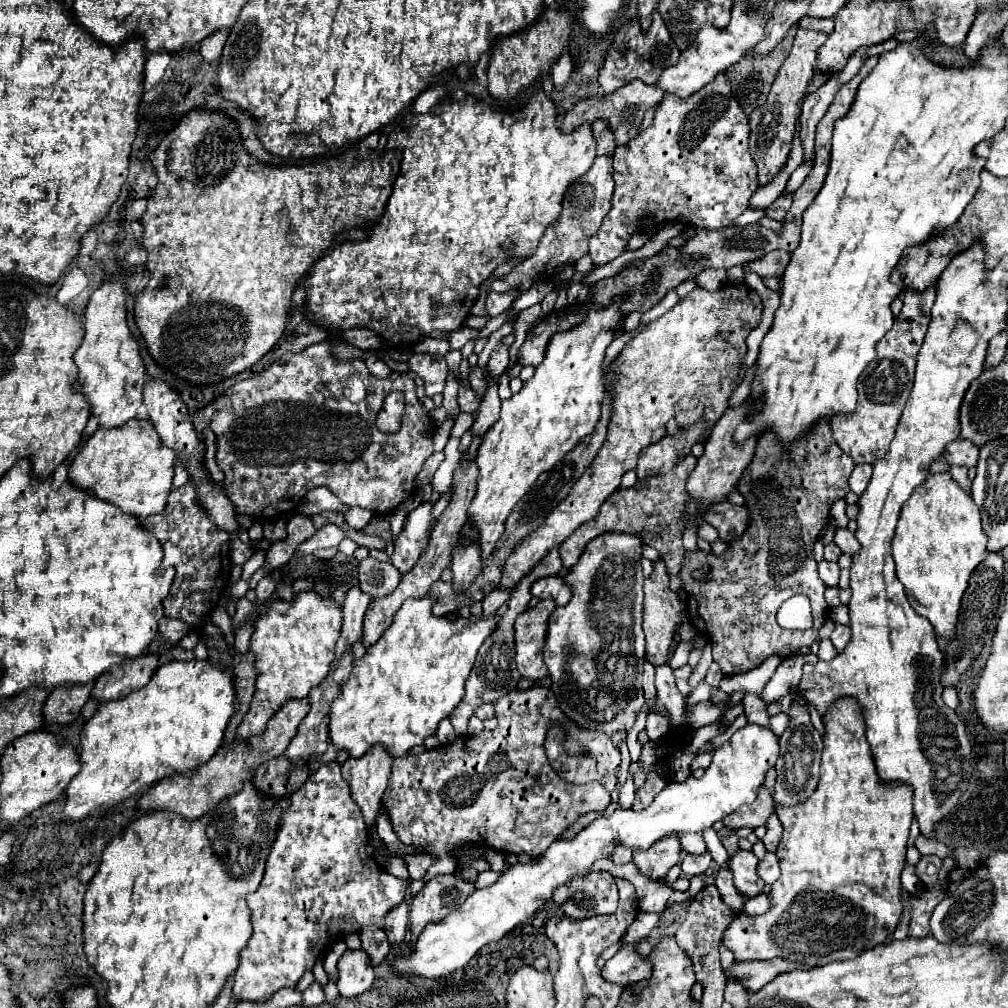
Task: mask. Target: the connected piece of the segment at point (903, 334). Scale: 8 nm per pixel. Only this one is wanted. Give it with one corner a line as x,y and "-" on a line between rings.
935,285
931,287
931,291
903,293
903,309
895,319
893,329
887,331
887,335
877,343
877,357
865,367
865,371
859,377
857,409
851,415
833,415
833,419
829,419
835,443
855,463
857,457
861,463
873,463
889,451
895,427
913,389
915,361
929,325
933,303
935,303

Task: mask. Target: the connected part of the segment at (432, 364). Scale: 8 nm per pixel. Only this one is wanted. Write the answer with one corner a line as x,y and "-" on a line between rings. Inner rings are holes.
413,353
409,359
409,365
411,365
411,371
423,379
427,397
433,397
435,393
441,393
445,389
445,379
449,369
443,355

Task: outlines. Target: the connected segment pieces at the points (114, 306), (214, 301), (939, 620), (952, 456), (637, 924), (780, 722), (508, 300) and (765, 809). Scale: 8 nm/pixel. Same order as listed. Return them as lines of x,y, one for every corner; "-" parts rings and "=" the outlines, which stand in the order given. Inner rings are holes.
105,279
103,285
93,291
83,321
85,339
73,357
79,367
83,393
91,403
91,415
99,417
99,425
105,429
119,427
133,419
143,403
141,389
145,383
145,363
141,359
139,345
127,325
125,295
127,287
121,281
111,279
=
189,111
189,115
185,115
185,119
181,119
179,125
173,127
173,129
163,137
163,141
161,141
161,143
157,145
157,149
153,151
151,161
153,161
153,167
155,167
155,171
157,171
159,183
157,183
157,187
155,187
155,191
153,191
153,199
147,201
147,211
145,211
143,217
141,217
141,223
143,223
143,227
145,227
141,245
143,245
143,247
147,249
147,253
149,253
149,257
147,257
147,271
151,273
151,279
149,279
149,283
145,285
145,289
139,291
139,295
137,295
137,299
135,299
135,321
137,321
139,331
143,333
143,339
145,339
145,343
147,343
149,353
153,355
153,359
155,359
157,363
161,363
163,367
169,367
175,375
179,375
179,377
191,381
193,385
213,385
213,383
219,383
219,381
223,381
223,379
227,379
227,377
231,377
231,375
237,375
237,373
241,373
243,369
255,365
263,355
267,355
267,353
275,347
275,343
277,343
277,341
283,337
283,333
285,333
287,315
289,315
289,311
291,311
291,295
293,295
295,287
299,285
301,277
305,277
305,275
309,273
311,265
313,265
317,259
321,259
323,253
329,249
329,245
331,245
335,233
341,233
343,229
359,227
359,225
363,225
365,221
375,221
375,219
383,213
385,201
387,201
389,195
391,195
391,187
393,187
393,183
395,183
399,165
401,165
401,151
399,151
399,149
385,149
385,151
379,153
379,151
375,151
375,149
349,149
343,157
331,157
331,159
325,159
325,161
315,161
315,163
305,163
305,165
291,165
291,167
289,167
289,165
283,165
283,167
275,167
275,165
267,165
267,163
257,161
253,155
249,155
249,153
245,151
239,125
233,123
233,119
229,119
229,115
221,115
221,111
=
949,471
929,473
925,483
921,487
917,487
917,491
911,495
911,499
901,509
901,517
899,517
899,523
895,529
891,553
893,553
895,565
897,565
897,577
905,585
909,603
921,617
931,621
937,635
949,639
955,633
961,597
967,589
967,581
969,581
973,569
987,555
985,545
987,545
987,535
981,529
981,513
979,513
979,507
973,503
973,495
969,491
961,489
=
959,437
953,443
949,443
949,447
945,447
943,459
949,465
975,467
977,465
977,459
979,459
979,447
975,443
969,443
969,439
961,439
=
639,913
637,919
633,921
633,925
627,929
623,943
633,943
633,941
641,941
649,935
649,931
659,923
659,913
=
779,713
779,715
771,717
771,729
773,729
779,737
781,737
783,731
789,727
789,723
791,723
791,717
785,715
785,713
=
513,287
513,289
505,291
505,293
489,293
489,297
487,297
487,311
489,311
489,315
497,317
503,311
507,311
519,295
521,295
519,287
=
761,785
761,791
757,791
757,799
745,807
739,807
737,811
733,811
733,815
727,815
723,819
723,823
727,827
735,827
735,829
739,829
739,827
755,829
759,825
765,825
767,817
773,813
773,809
775,809
773,799
771,799
767,787

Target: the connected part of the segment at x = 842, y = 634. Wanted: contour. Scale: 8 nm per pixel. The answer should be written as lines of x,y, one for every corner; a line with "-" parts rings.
835,623
835,629
833,629
833,633
831,633
831,641
833,641
833,645
835,645
837,651
843,651
843,649
845,649
845,645
849,643
849,637
851,637
849,627

